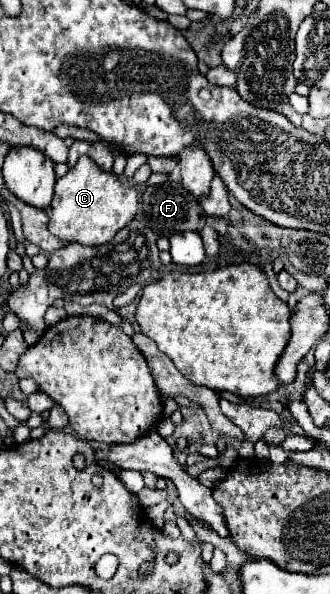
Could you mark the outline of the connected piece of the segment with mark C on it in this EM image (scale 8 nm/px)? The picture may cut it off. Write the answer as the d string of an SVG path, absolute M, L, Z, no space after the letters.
M80 156L76 166L56 180L48 210L48 230L64 242L98 246L112 240L116 232L134 218L136 210L138 190L132 184L120 180L112 172L104 172L92 158Z

